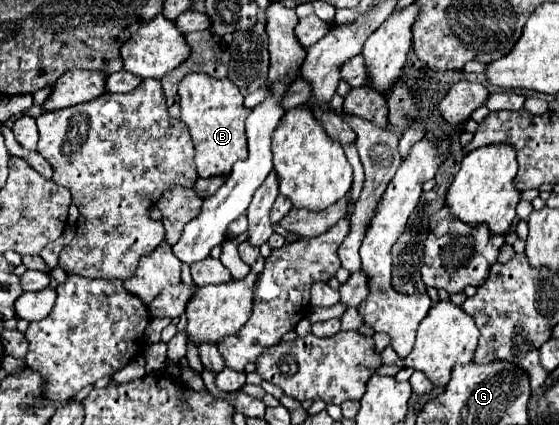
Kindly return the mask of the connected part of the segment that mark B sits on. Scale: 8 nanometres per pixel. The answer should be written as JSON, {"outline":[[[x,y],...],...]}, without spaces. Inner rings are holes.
{"outline":[[[187,74],[179,86],[179,98],[181,120],[187,124],[195,144],[195,162],[199,178],[229,176],[233,164],[249,156],[245,120],[251,110],[243,106],[243,94],[227,78],[215,80],[205,74]]]}

